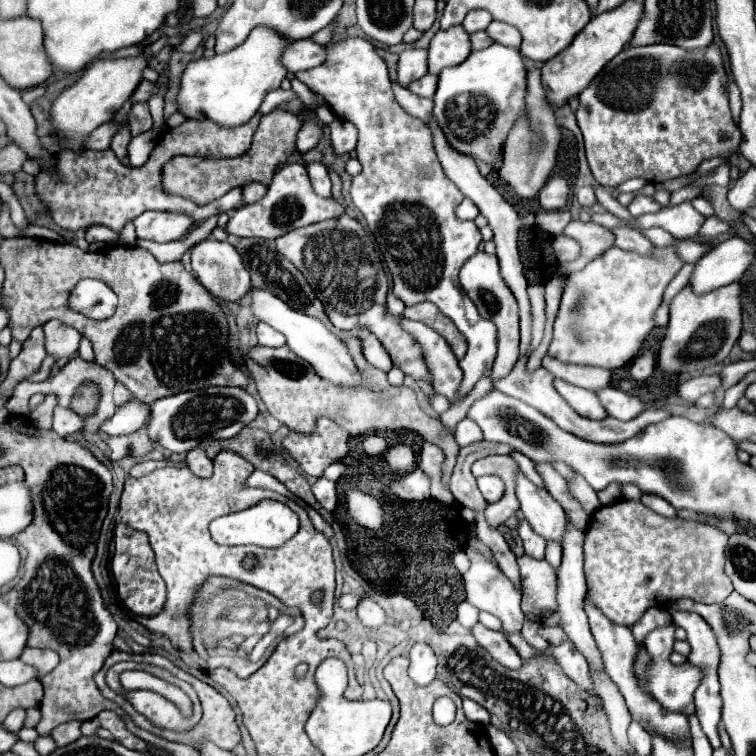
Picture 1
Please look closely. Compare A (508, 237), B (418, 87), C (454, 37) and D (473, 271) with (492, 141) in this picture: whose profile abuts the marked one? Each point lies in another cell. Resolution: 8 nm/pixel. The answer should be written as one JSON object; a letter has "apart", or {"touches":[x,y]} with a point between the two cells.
{"A":{"touches":[447,139]},"B":{"touches":[436,86]},"C":{"touches":[455,65]},"D":"apart"}

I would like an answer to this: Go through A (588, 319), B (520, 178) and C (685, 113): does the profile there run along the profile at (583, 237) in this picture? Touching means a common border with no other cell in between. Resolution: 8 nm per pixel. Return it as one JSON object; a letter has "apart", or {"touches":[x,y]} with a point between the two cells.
{"A":{"touches":[591,260]},"B":"apart","C":"apart"}

